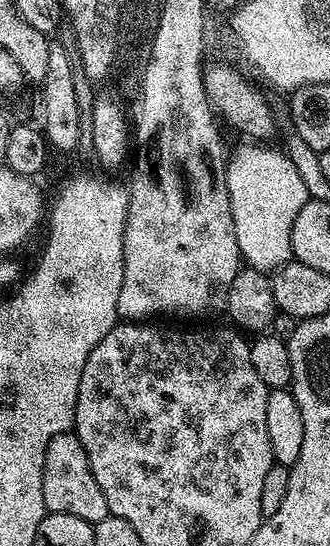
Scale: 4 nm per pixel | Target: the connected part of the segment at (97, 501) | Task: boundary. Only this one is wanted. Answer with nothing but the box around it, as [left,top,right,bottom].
[43,431,109,525]

